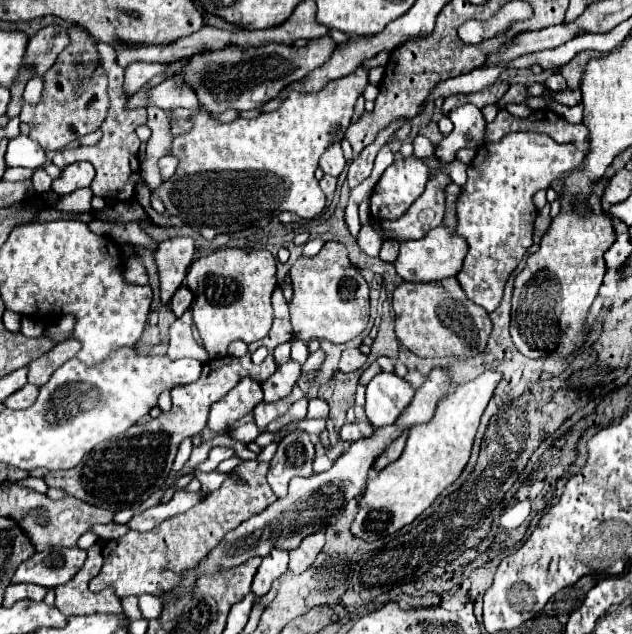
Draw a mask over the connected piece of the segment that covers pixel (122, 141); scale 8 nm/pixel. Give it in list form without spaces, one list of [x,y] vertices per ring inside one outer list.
[[[81,27],[89,39],[93,41],[97,53],[99,53],[99,61],[101,61],[101,67],[105,69],[107,73],[107,79],[109,79],[109,87],[107,87],[107,93],[109,93],[109,109],[107,109],[107,117],[101,125],[101,141],[97,145],[91,145],[91,147],[73,147],[73,149],[61,149],[55,153],[53,157],[53,163],[63,169],[71,163],[77,163],[77,161],[89,161],[93,167],[95,167],[95,179],[91,183],[91,189],[95,195],[99,197],[115,197],[117,201],[131,201],[135,197],[135,185],[137,185],[137,179],[139,179],[139,171],[131,167],[131,163],[137,163],[137,151],[139,151],[139,137],[135,135],[135,127],[137,125],[143,125],[147,121],[147,111],[145,107],[135,107],[131,109],[127,103],[129,103],[129,95],[125,93],[123,89],[123,69],[119,65],[115,65],[115,51],[109,43],[93,37],[85,27]]]

